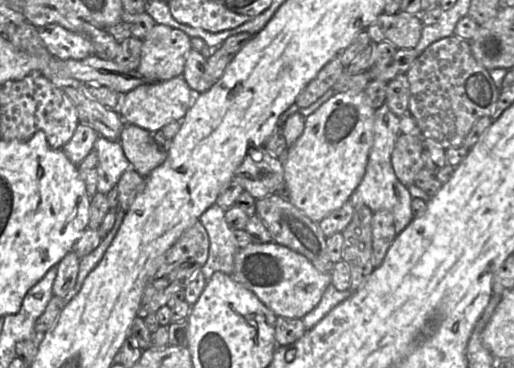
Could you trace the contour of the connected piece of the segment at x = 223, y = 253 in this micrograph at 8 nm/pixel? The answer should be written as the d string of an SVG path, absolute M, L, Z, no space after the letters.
M217 204L209 207L199 218L209 236L209 254L201 272L208 281L217 272L233 276L237 247L232 229L225 219L225 209Z

